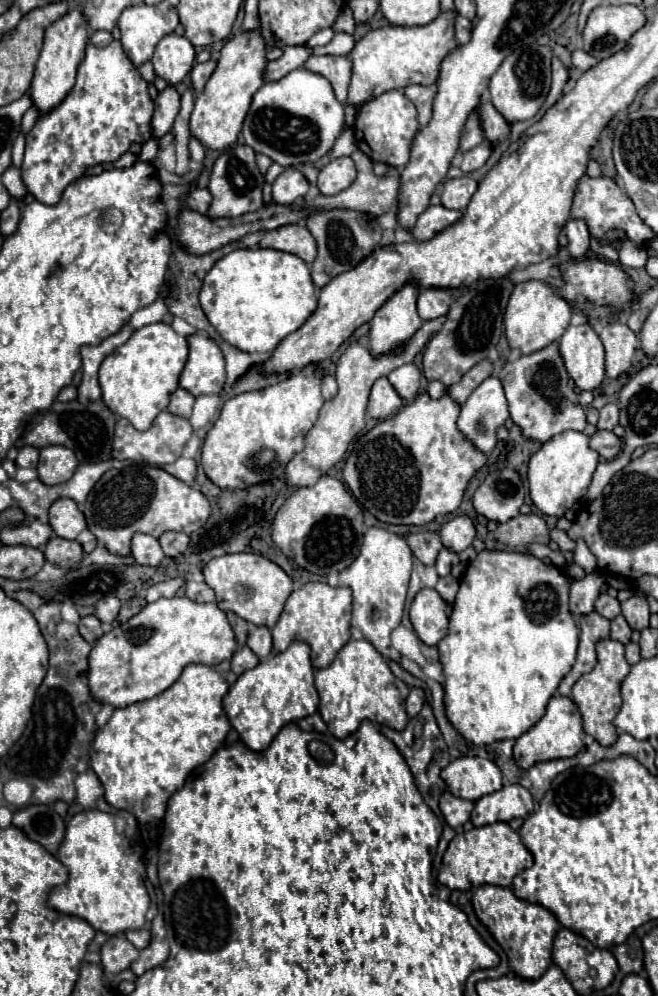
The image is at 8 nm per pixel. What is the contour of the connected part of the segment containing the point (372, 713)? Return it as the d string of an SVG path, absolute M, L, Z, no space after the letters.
M350 640L334 658L334 662L324 668L316 670L314 682L318 678L316 690L320 696L320 706L318 712L324 718L328 730L336 738L346 738L350 736L362 720L370 720L380 726L390 726L398 732L402 732L408 724L408 714L406 714L406 696L410 688L392 674L390 666L374 650L374 646L366 640Z

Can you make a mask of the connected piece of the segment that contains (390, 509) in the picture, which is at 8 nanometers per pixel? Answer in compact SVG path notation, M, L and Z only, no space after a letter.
M428 394L416 396L414 402L406 404L396 416L380 422L370 432L360 436L346 458L342 478L348 484L354 498L380 522L386 524L406 524L424 526L436 516L450 514L458 510L470 478L486 464L486 454L474 450L474 446L464 440L456 420L460 406L444 394L440 400L432 400Z

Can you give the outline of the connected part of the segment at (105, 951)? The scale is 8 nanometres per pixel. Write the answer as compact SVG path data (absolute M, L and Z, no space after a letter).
M110 936L100 950L104 970L112 974L118 974L130 968L130 964L138 960L138 954L140 952L124 936Z

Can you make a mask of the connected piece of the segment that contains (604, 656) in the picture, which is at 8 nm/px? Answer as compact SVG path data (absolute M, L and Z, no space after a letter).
M600 640L596 650L598 650L598 664L594 666L594 670L590 674L584 674L574 684L572 700L582 714L586 734L596 738L596 742L602 746L612 746L618 740L618 732L616 732L612 722L614 722L614 718L622 706L620 684L626 678L626 674L630 672L630 666L624 658L624 644L620 644L616 640Z

